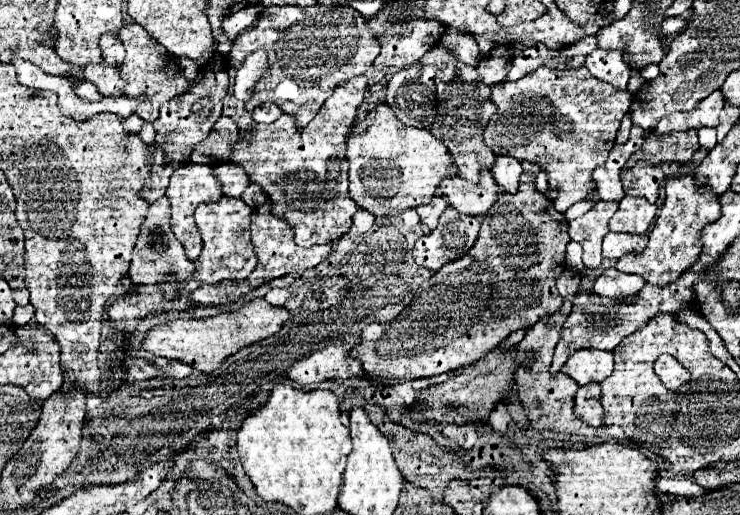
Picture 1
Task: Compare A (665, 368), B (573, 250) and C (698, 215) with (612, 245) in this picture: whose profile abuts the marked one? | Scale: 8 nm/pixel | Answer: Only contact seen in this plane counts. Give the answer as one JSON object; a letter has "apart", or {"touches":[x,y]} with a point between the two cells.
{"A":"apart","B":"apart","C":{"touches":[633,253]}}

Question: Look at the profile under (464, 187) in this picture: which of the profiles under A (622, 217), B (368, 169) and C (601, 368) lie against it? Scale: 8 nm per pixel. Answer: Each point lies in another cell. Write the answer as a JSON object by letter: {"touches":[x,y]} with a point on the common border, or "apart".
{"A":"apart","B":{"touches":[446,178]},"C":"apart"}

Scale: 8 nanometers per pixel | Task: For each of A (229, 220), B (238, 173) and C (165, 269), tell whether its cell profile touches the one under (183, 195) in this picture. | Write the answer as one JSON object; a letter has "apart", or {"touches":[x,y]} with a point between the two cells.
{"A":{"touches":[198,228]},"B":{"touches":[218,180]},"C":{"touches":[174,233]}}

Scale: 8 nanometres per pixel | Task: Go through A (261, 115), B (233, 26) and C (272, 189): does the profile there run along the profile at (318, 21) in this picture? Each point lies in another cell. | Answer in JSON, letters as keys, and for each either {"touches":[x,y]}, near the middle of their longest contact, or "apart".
{"A":{"touches":[253,111]},"B":{"touches":[250,26]},"C":{"touches":[321,105]}}

